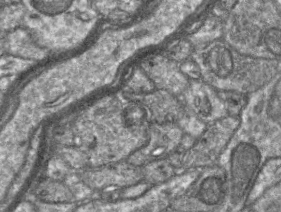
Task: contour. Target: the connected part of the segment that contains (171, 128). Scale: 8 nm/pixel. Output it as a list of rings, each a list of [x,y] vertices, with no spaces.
[[[151,122],[148,142],[131,153],[126,161],[142,167],[151,161],[167,158],[174,149],[180,146],[183,135],[183,130],[175,122]]]

